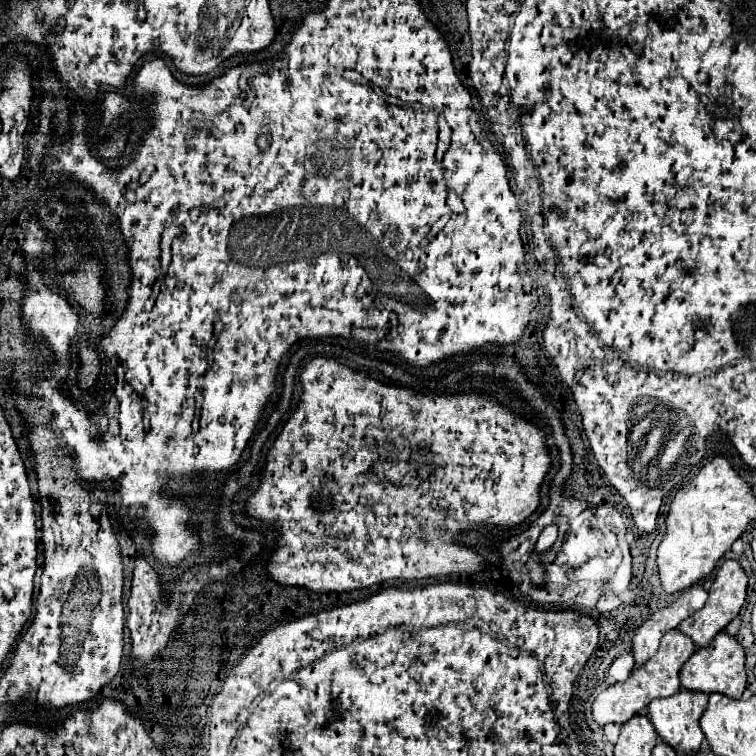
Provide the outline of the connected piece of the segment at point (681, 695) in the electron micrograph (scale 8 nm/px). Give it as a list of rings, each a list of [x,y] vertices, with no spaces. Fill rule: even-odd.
[[[678,691],[676,695],[668,699],[656,699],[648,705],[650,723],[654,725],[656,733],[662,737],[666,745],[672,745],[672,749],[680,755],[684,753],[698,753],[700,745],[704,741],[704,733],[700,729],[700,717],[708,705],[708,695],[704,693],[692,693],[692,691]]]

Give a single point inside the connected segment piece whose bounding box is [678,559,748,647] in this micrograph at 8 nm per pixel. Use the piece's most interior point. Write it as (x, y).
(727, 595)

